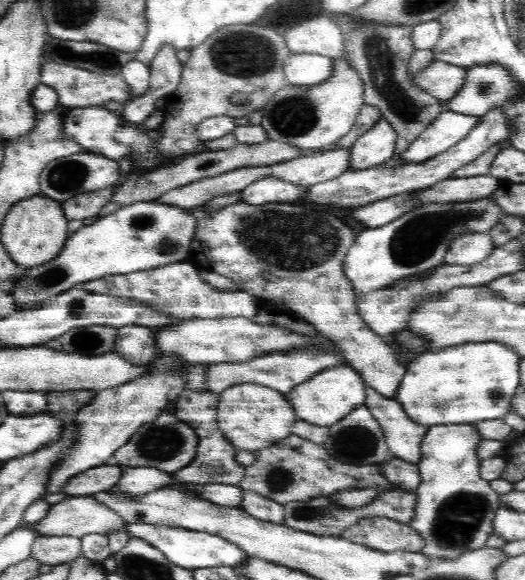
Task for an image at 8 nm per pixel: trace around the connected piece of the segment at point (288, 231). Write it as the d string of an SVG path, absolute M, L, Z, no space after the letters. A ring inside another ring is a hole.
M238 201L213 214L206 214L202 206L187 209L197 221L187 260L197 270L231 278L239 290L261 297L273 308L308 320L339 346L340 356L364 376L367 388L396 400L406 367L394 356L390 342L375 334L360 317L354 290L342 268L347 251L356 241L351 226L311 205L251 206Z

